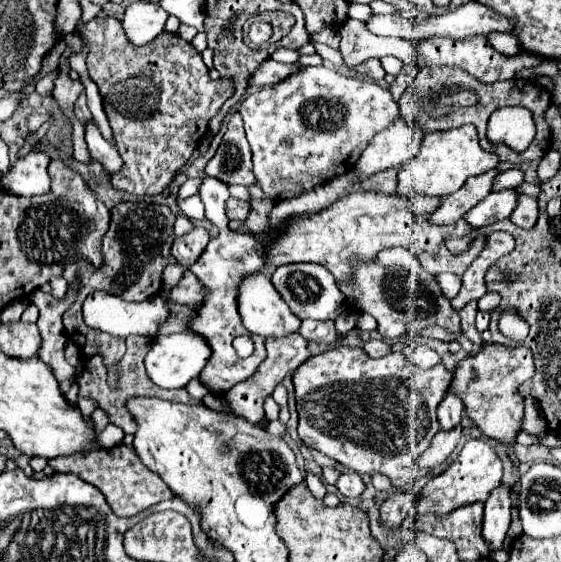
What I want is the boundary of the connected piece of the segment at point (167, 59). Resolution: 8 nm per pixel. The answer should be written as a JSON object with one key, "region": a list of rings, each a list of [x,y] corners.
{"region":[[[97,16],[83,26],[83,36],[91,48],[86,60],[89,78],[97,84],[103,96],[103,108],[123,158],[123,170],[111,176],[111,184],[115,190],[133,196],[157,196],[173,182],[179,168],[189,162],[193,150],[207,136],[209,120],[219,112],[225,100],[233,96],[235,86],[229,78],[211,80],[201,54],[177,34],[161,32],[153,42],[137,48],[125,38],[118,19]]]}

